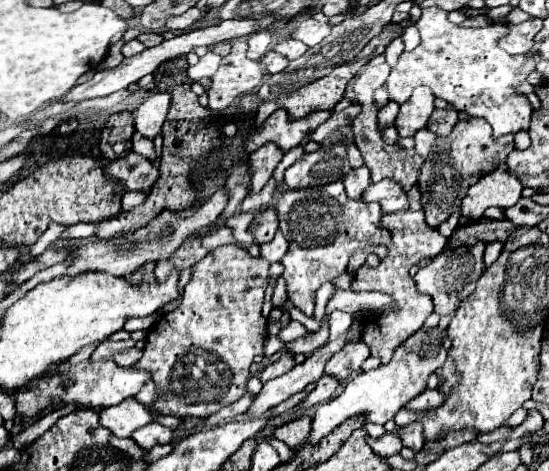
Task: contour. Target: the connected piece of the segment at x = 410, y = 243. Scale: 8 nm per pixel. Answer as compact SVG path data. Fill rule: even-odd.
M402 210L394 214L386 214L382 218L382 226L386 226L392 232L392 242L388 244L388 256L380 262L378 268L362 266L352 282L352 290L380 290L396 298L398 310L374 310L368 312L364 320L364 332L362 340L370 346L372 356L378 356L382 364L390 362L394 350L406 342L412 334L416 334L424 320L432 314L432 298L424 296L416 290L414 280L410 278L408 270L418 264L422 258L434 258L434 254L440 254L446 246L446 238L438 234L436 228L430 228L424 220L424 210Z

